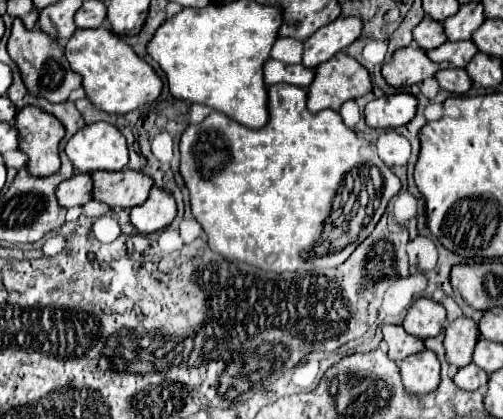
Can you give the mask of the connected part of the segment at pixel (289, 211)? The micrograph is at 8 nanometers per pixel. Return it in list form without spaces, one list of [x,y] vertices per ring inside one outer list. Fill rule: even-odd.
[[[274,84],[270,86],[270,104],[272,114],[264,128],[250,130],[222,112],[210,112],[202,124],[190,124],[180,140],[180,174],[190,190],[190,206],[194,218],[202,224],[208,234],[208,246],[226,256],[228,260],[240,260],[246,264],[254,264],[256,268],[266,268],[268,272],[286,272],[286,270],[312,270],[312,268],[336,268],[340,266],[362,242],[382,212],[386,210],[388,200],[398,194],[402,188],[400,178],[378,158],[374,152],[374,144],[366,138],[360,138],[354,130],[346,128],[340,114],[334,110],[322,110],[312,114],[306,108],[306,90],[290,84]],[[346,174],[368,176],[368,192],[370,192],[370,210],[372,218],[366,218],[366,224],[360,232],[360,240],[352,244],[352,248],[344,248],[338,254],[316,256],[314,244],[318,242],[322,230],[308,230],[308,222],[314,226],[324,226],[324,220],[330,214],[332,200],[336,196],[338,186],[346,178]]]

